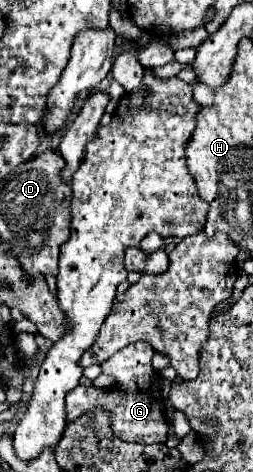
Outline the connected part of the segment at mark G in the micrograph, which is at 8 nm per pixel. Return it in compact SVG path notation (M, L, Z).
M135 342L131 346L125 346L117 354L113 354L109 360L101 364L103 374L111 374L117 378L115 388L111 390L99 390L99 388L87 388L77 386L67 394L67 422L73 420L73 416L81 416L89 410L93 410L97 404L105 406L111 412L111 426L115 436L119 436L125 442L165 442L167 440L167 420L163 414L163 396L159 394L159 382L157 374L151 366L153 350L149 344Z

